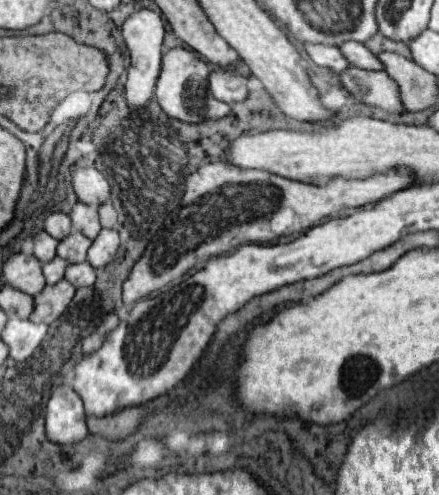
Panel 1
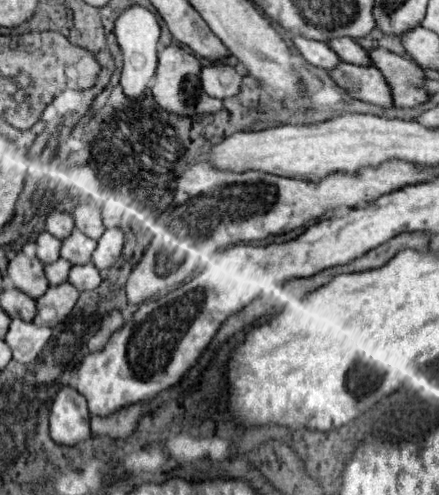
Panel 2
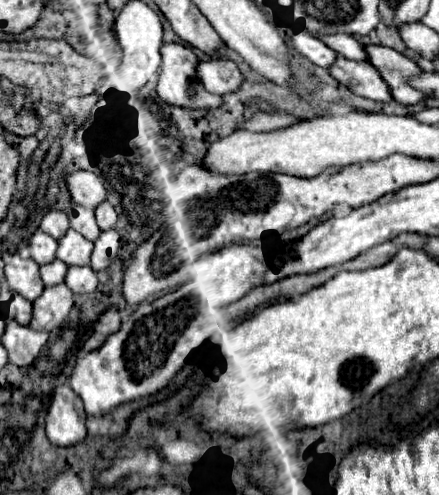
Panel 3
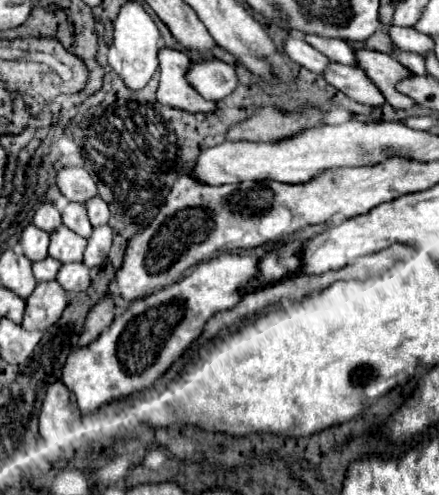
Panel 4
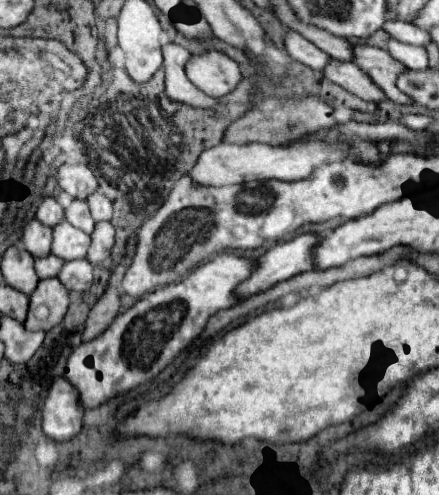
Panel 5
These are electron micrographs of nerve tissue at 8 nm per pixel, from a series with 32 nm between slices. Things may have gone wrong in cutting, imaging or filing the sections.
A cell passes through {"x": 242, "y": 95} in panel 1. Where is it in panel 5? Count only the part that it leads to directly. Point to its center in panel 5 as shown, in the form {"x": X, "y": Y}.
{"x": 216, "y": 75}

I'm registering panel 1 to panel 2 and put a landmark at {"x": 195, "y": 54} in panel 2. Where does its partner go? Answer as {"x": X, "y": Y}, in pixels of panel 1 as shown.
{"x": 200, "y": 56}

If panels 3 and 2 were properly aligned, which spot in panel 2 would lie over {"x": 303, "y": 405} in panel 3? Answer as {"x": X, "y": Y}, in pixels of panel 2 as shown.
{"x": 310, "y": 411}

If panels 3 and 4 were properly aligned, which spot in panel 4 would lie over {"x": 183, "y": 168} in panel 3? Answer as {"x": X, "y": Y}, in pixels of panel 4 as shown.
{"x": 182, "y": 174}

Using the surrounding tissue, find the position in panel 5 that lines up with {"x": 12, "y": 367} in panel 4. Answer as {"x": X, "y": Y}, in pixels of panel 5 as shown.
{"x": 16, "y": 365}

